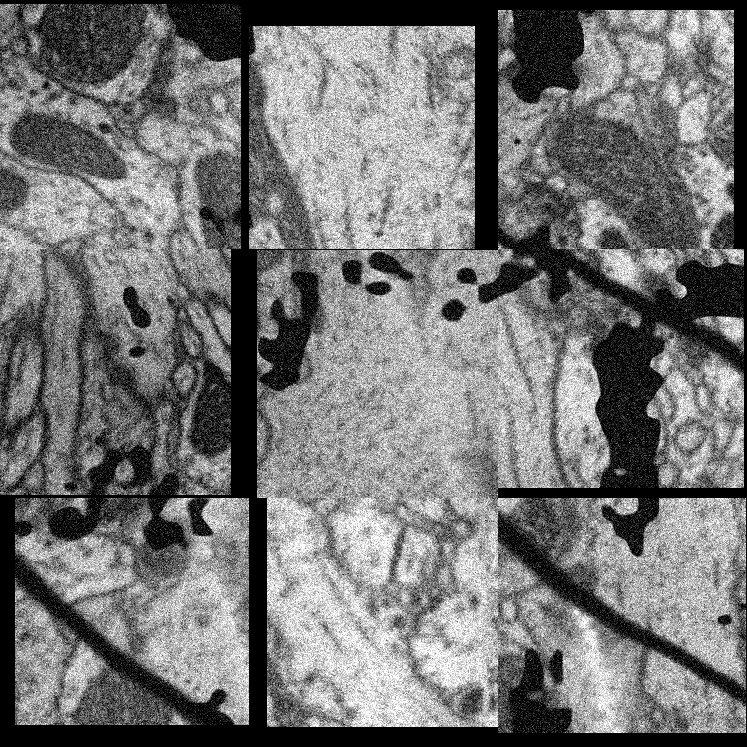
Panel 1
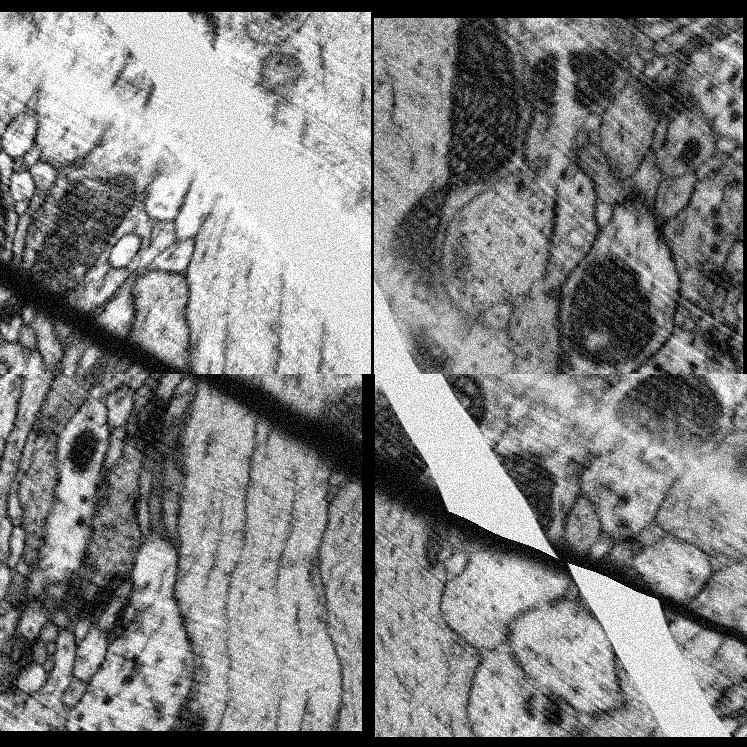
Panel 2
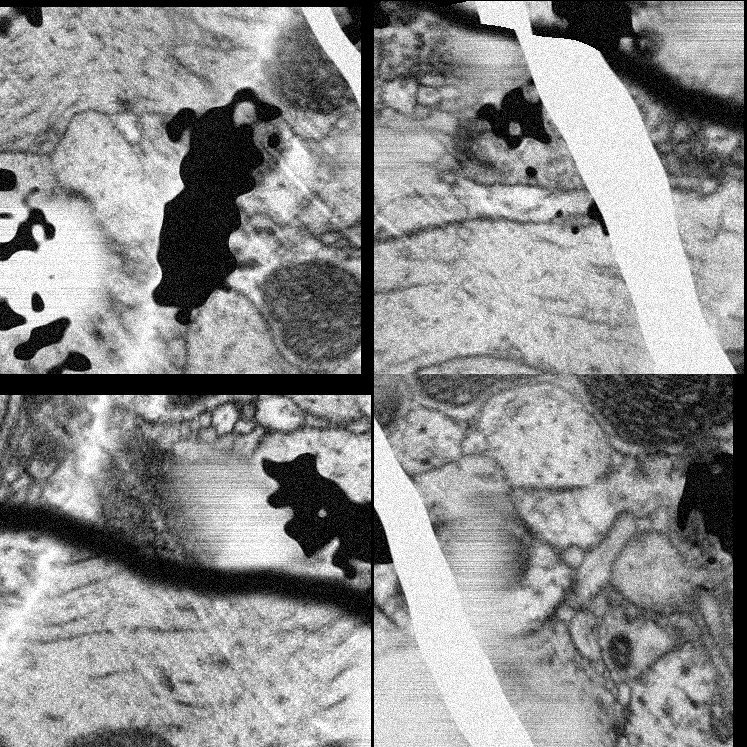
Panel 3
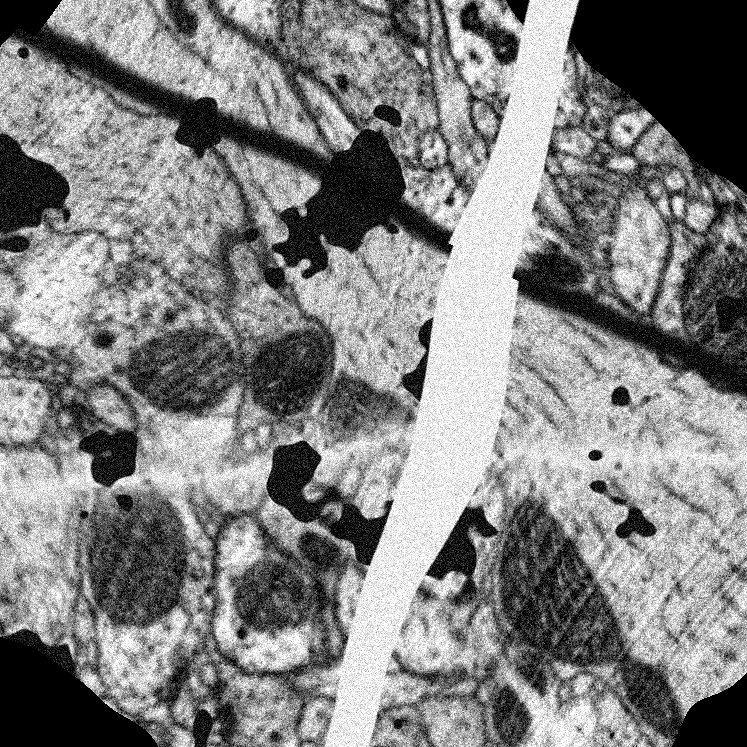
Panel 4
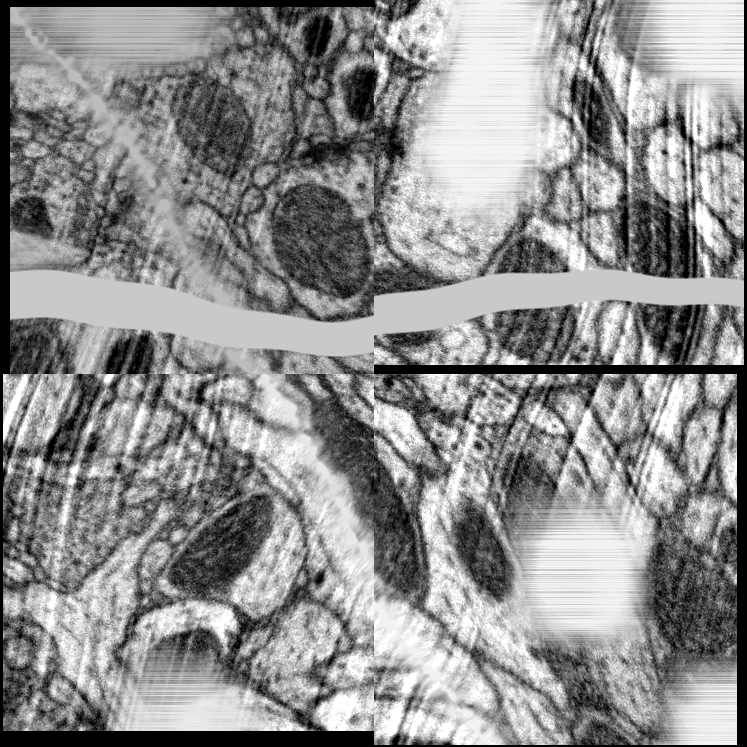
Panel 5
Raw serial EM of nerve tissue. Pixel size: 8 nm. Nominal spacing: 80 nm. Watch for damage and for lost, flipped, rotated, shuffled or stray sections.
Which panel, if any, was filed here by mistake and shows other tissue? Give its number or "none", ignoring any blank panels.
5

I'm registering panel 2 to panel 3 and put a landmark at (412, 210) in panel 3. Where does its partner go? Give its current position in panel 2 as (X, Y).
(154, 656)

